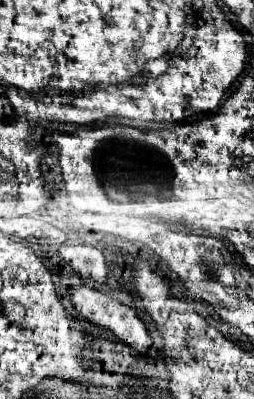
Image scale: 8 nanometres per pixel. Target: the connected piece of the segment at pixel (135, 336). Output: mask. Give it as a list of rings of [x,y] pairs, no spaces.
[[[87,285],[73,289],[73,303],[87,321],[109,329],[119,341],[127,343],[139,355],[147,355],[151,349],[153,339],[131,307]]]

